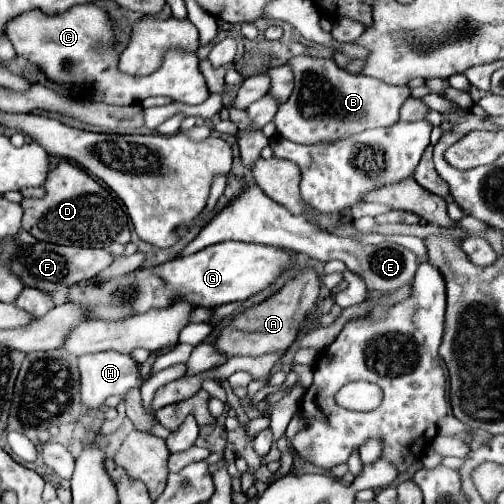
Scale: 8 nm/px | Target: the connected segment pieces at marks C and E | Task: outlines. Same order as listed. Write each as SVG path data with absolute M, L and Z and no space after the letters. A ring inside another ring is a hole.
M79 4L63 14L53 16L37 8L23 12L7 22L5 36L11 40L17 54L23 54L27 60L39 64L51 80L85 86L85 92L79 98L87 98L91 92L103 90L105 102L117 106L133 102L139 104L149 96L169 96L183 104L205 102L207 86L203 82L203 74L199 72L199 58L195 52L169 50L165 54L163 66L151 76L129 76L119 72L119 50L115 46L113 22L109 20L107 12L95 4ZM99 44L107 44L109 48L105 52L97 52Z
M245 186L221 212L215 214L215 218L203 226L203 230L197 234L195 240L191 240L179 256L195 254L211 244L219 244L225 240L239 240L239 242L255 242L255 244L269 244L269 246L283 246L293 252L307 254L309 258L329 262L329 260L341 260L353 274L363 278L369 292L393 292L399 290L415 278L419 260L417 256L407 250L405 246L383 242L383 244L361 244L359 240L351 236L335 236L327 230L315 228L305 216L293 216L287 208L273 202L263 194L257 186Z

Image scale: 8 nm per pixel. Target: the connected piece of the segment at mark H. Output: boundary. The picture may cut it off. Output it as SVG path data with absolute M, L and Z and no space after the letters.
M105 350L79 358L81 398L87 408L101 408L107 396L123 396L133 384L143 384L129 354Z

